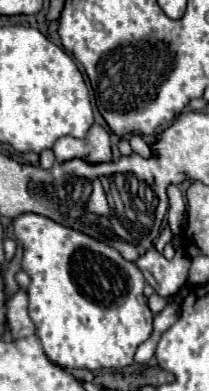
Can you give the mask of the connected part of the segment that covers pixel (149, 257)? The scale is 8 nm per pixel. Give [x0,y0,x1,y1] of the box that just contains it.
[136,247,190,297]

